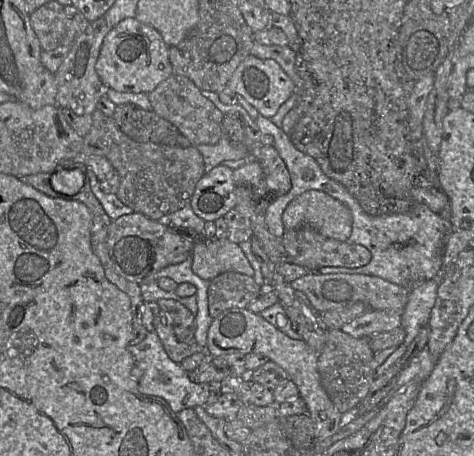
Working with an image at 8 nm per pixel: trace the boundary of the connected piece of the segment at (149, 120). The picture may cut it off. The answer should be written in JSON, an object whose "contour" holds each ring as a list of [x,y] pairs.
{"contour":[[[133,104],[116,107],[113,119],[129,138],[140,143],[167,146],[191,146],[188,139],[170,122]]]}

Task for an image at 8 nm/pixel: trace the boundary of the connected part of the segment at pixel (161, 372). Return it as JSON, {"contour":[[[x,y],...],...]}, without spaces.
{"contour":[[[149,331],[140,343],[130,344],[129,352],[134,357],[135,365],[143,370],[142,379],[138,382],[143,394],[165,401],[174,413],[186,408],[205,406],[210,394],[209,383],[192,382],[189,373],[180,363],[175,363],[169,358],[155,331]]]}

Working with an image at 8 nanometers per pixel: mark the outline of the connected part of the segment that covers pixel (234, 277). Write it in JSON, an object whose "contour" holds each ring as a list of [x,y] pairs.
{"contour":[[[224,272],[210,281],[208,287],[209,314],[214,319],[222,312],[232,308],[247,308],[260,297],[264,287],[259,286],[253,277],[238,272]]]}

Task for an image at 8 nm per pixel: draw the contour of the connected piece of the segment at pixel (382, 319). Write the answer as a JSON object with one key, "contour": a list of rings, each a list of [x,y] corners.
{"contour":[[[367,310],[340,329],[355,338],[370,338],[380,332],[394,330],[401,325],[402,312]]]}

